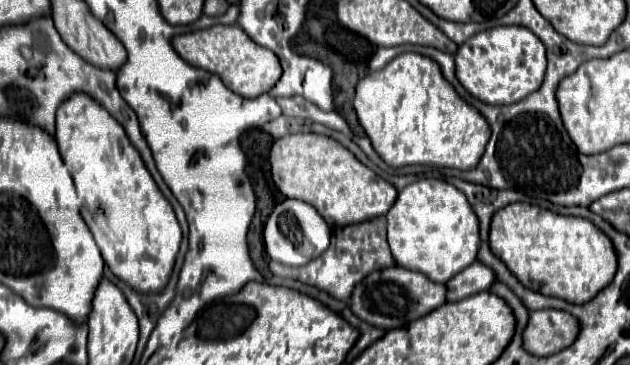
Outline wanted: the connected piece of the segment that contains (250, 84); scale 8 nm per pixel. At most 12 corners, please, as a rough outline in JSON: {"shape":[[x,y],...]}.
{"shape":[[237,24],[179,34],[185,62],[245,98],[281,78],[279,58]]}

